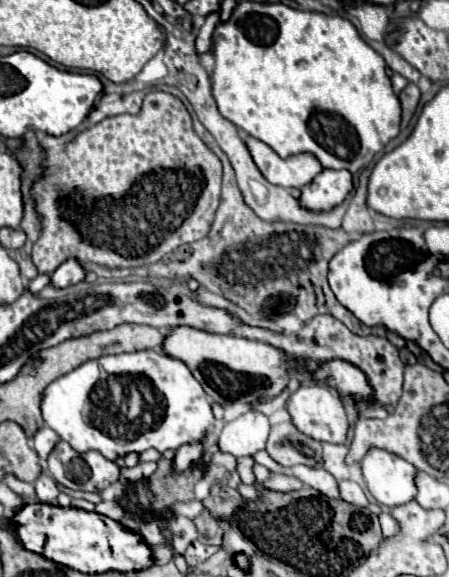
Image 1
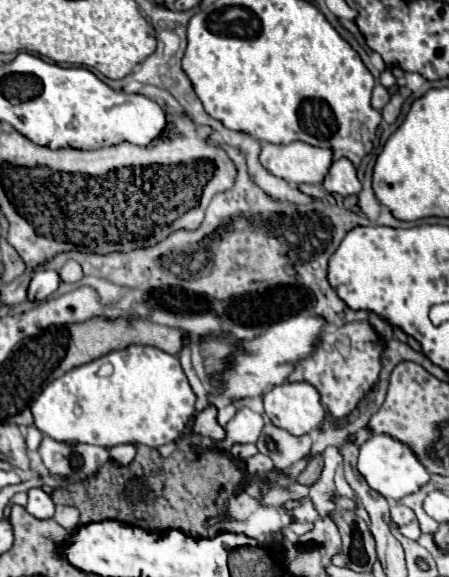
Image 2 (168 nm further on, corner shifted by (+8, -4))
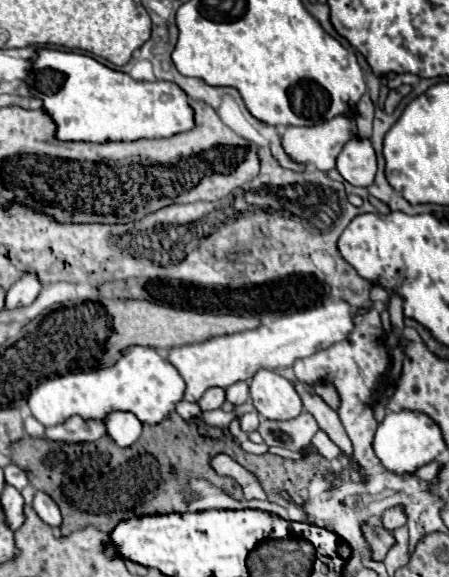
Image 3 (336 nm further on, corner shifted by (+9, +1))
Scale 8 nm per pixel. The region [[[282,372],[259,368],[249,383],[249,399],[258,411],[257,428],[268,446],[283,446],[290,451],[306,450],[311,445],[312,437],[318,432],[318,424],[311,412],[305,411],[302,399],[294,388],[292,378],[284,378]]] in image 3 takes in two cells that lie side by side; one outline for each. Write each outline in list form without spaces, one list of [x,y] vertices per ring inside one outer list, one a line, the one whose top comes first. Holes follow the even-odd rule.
[[[259,368],[249,383],[249,399],[254,409],[258,411],[261,417],[267,420],[283,421],[291,420],[292,417],[298,416],[303,412],[302,399],[294,388],[292,378],[284,378],[282,372]]]
[[[303,410],[291,420],[274,421],[259,417],[257,428],[268,446],[283,446],[290,451],[306,450],[318,432],[318,424],[311,412]]]

